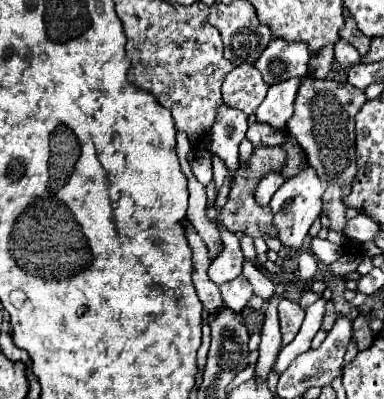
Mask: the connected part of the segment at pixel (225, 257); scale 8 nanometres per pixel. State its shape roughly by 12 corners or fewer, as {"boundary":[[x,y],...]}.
{"boundary":[[220,221],[214,225],[224,241],[222,253],[208,269],[210,281],[222,285],[242,273],[238,237]]}

